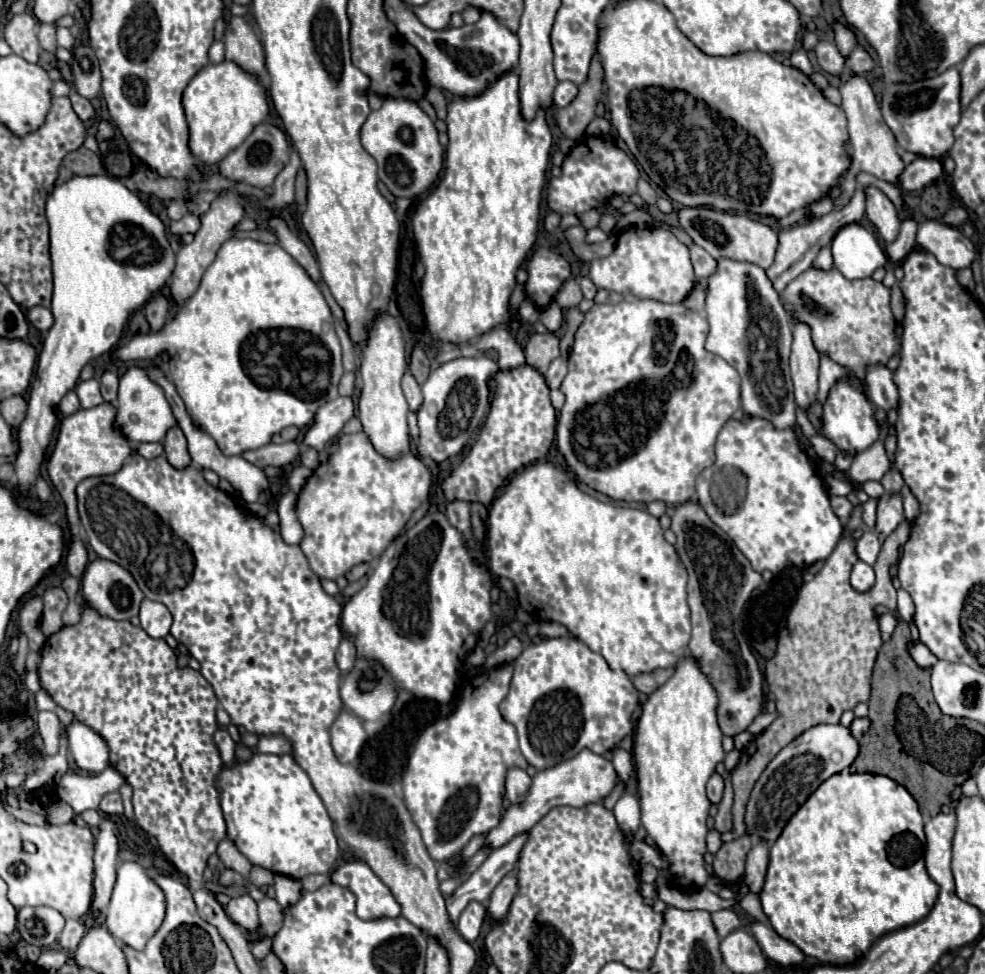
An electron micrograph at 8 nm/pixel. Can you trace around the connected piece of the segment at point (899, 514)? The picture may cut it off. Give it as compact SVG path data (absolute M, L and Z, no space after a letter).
M883 494L877 504L875 532L879 540L885 540L903 520L903 498L899 494Z

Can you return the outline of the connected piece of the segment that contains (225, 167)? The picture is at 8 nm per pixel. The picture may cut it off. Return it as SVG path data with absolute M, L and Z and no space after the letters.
M259 124L239 148L235 148L229 156L225 156L219 162L219 174L233 182L245 182L255 188L269 188L273 186L275 176L283 170L287 160L289 160L289 142L285 134L273 124Z

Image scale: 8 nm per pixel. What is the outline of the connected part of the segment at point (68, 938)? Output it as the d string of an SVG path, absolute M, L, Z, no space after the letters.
M67 920L65 930L59 936L59 944L63 944L63 948L69 948L69 944L79 944L83 938L83 924L79 920Z

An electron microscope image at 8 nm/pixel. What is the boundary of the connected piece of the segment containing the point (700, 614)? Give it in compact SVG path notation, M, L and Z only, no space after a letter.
M685 502L675 508L675 514L671 518L671 530L677 534L677 554L687 568L689 584L689 608L691 608L691 624L693 634L689 642L689 656L693 656L699 664L699 670L707 676L711 682L715 694L717 694L717 722L725 736L737 736L739 732L747 730L747 726L763 712L763 674L759 670L759 664L749 648L747 638L741 630L741 610L747 602L749 594L761 584L761 576L751 568L749 560L735 548L733 540L711 522L711 518L703 512L703 508L697 502Z

